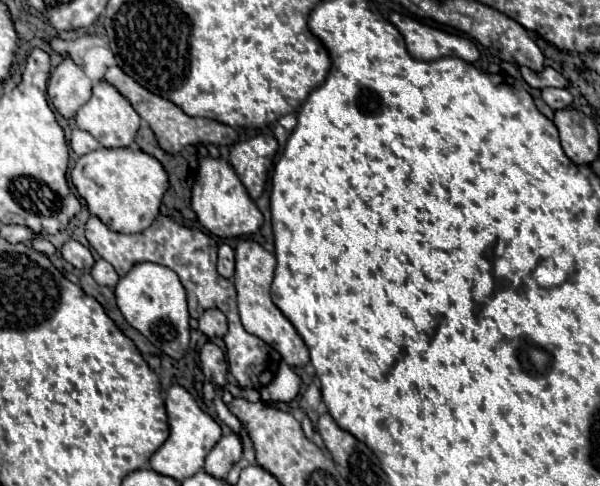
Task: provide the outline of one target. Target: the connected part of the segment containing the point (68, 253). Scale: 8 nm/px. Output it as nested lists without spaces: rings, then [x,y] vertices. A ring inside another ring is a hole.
[[[69,240],[63,244],[63,258],[69,264],[73,264],[77,270],[91,270],[95,264],[91,250],[75,240]]]

